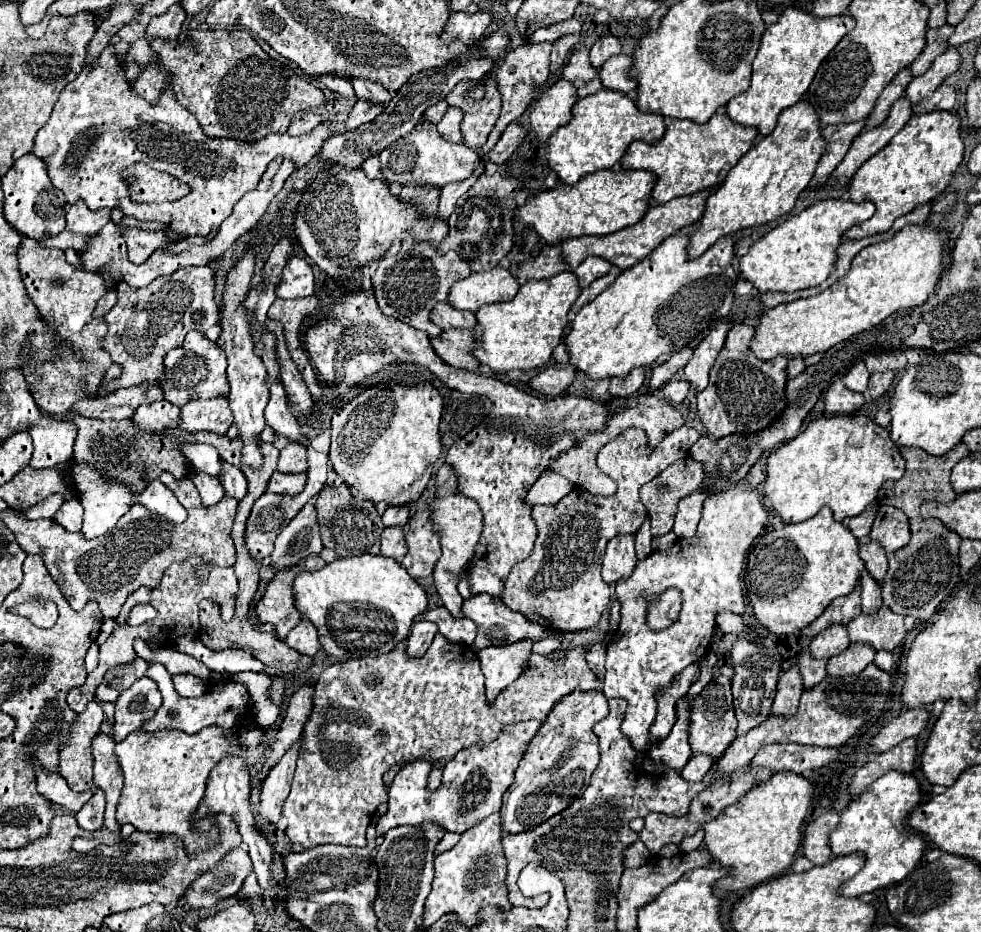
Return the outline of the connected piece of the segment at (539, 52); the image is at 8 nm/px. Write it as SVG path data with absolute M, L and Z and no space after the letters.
M543 41L543 43L525 43L521 47L517 47L515 51L511 51L503 65L497 69L497 85L499 85L499 93L501 93L501 101L503 101L503 109L501 109L501 115L487 139L487 143L481 147L479 155L483 157L483 161L487 161L487 151L497 143L499 135L503 133L503 129L515 121L527 107L529 103L539 95L543 83L547 81L549 77L549 53L551 53L551 47L553 43L549 41Z

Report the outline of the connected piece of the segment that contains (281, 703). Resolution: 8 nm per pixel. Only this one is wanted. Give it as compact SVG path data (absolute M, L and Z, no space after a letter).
M279 675L271 677L271 687L269 687L269 699L279 707L285 709L285 679Z

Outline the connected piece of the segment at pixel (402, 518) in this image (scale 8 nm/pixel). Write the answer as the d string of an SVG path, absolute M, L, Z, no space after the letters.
M403 505L403 507L387 507L385 513L383 513L383 525L405 525L409 521L409 505Z

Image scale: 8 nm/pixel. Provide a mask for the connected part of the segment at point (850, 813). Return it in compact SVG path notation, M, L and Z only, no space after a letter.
M887 771L887 775L879 777L875 783L871 783L871 787L851 801L851 805L843 811L837 829L831 833L831 851L835 855L861 851L865 853L867 861L865 867L839 889L841 895L855 897L875 889L891 887L901 883L919 865L927 843L921 833L915 833L911 827L907 827L907 819L909 813L919 807L921 799L923 789L915 775Z

